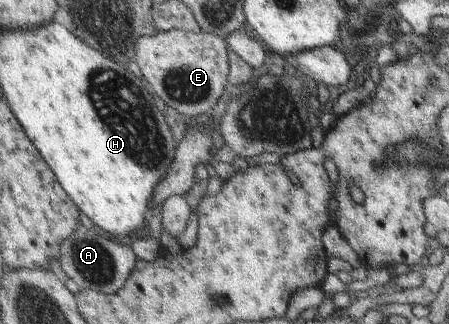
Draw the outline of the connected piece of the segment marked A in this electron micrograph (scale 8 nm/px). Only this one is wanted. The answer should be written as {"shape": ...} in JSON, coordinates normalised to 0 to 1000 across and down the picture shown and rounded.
{"shape":[[[176,691],[163,725],[143,738],[134,756],[134,812],[143,818],[140,833],[180,892],[236,907],[267,901],[301,830],[307,793],[294,759],[252,744],[238,722],[220,701],[194,704]]]}

